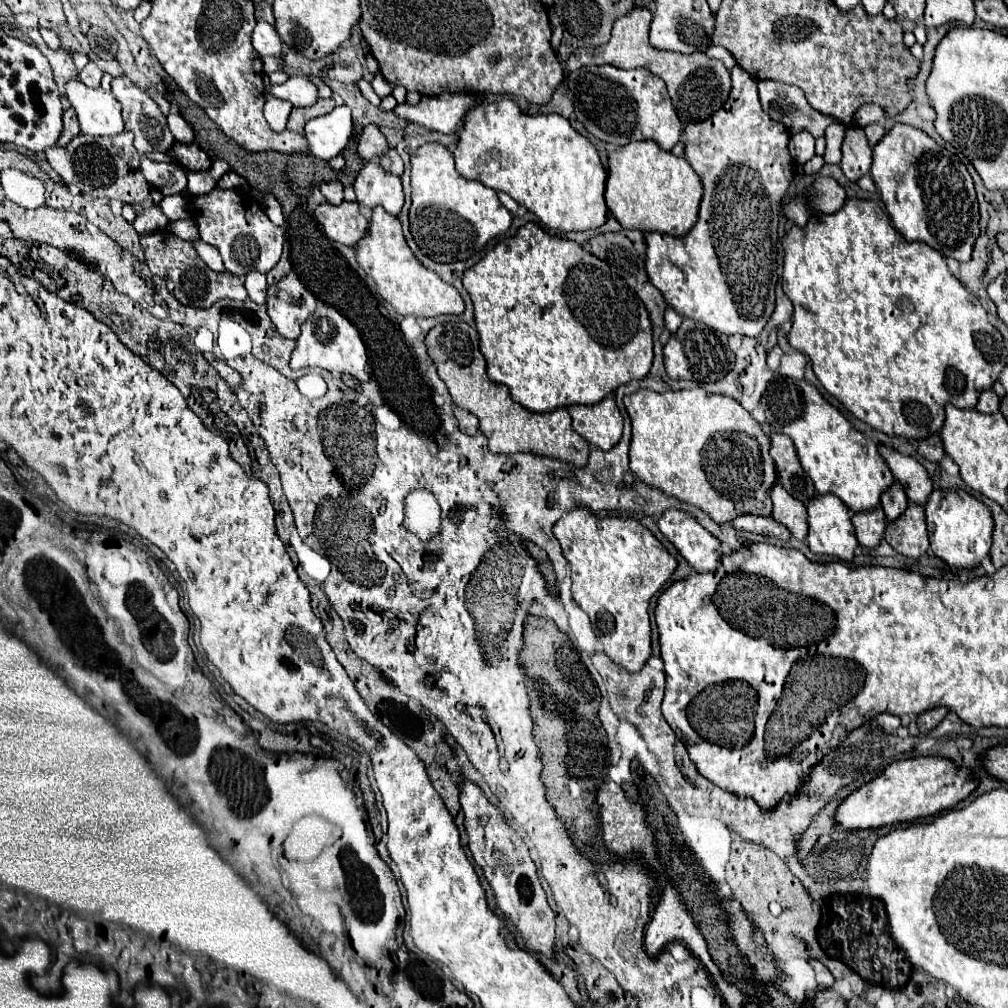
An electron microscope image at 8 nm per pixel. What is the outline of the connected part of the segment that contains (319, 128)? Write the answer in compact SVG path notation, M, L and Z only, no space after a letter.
M347 105L335 107L329 115L311 119L305 125L305 137L311 145L311 153L323 161L337 157L347 147L351 133L353 121Z

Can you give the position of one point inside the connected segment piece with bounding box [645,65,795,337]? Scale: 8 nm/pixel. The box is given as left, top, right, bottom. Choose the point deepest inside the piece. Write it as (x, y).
(724, 275)

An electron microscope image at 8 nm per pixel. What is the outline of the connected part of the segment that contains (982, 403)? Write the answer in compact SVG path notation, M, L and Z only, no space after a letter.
M987 389L981 393L979 403L977 403L977 411L981 411L981 413L997 413L999 411L999 397L993 389Z

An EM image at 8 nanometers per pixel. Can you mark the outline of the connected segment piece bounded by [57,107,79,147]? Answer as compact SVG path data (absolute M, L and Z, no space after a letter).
M69 107L65 113L63 113L63 131L61 131L61 137L57 141L59 147L65 147L73 137L79 135L79 123L77 123L77 115L73 111L73 107Z

